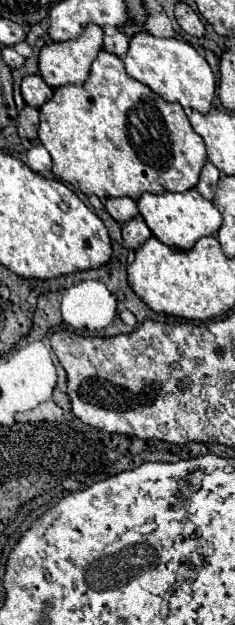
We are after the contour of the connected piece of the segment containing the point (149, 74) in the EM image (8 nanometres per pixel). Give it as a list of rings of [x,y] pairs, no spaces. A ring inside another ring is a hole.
[[[138,32],[130,40],[130,48],[124,56],[126,72],[150,86],[166,102],[178,102],[182,108],[192,108],[206,114],[216,96],[216,78],[208,62],[184,40],[176,38],[156,38],[148,32]]]

